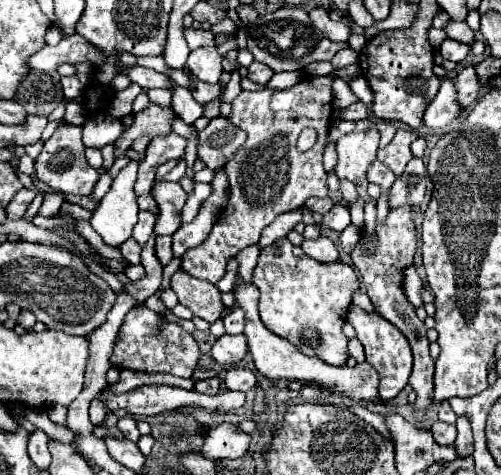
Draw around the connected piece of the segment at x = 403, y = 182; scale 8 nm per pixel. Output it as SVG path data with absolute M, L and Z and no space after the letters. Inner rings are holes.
M412 159L402 177L396 177L394 185L388 191L388 207L398 209L400 205L418 207L426 193L426 167L422 159Z

